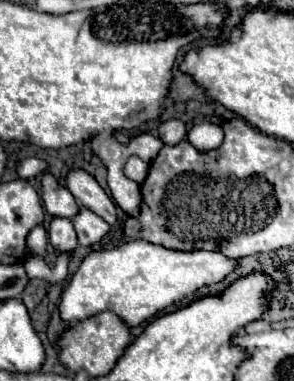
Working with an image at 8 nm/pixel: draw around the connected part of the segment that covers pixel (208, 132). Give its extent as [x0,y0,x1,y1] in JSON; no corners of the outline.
[187,122,225,150]

